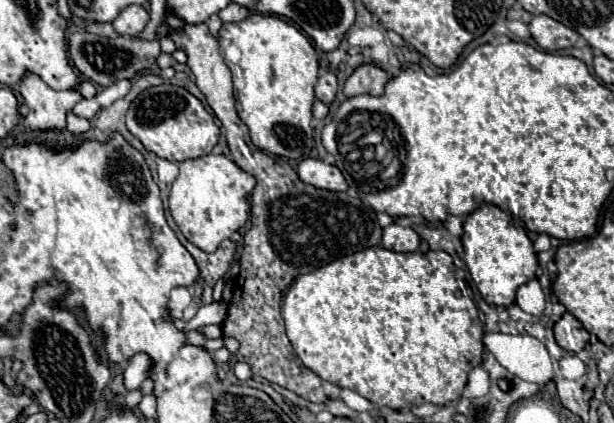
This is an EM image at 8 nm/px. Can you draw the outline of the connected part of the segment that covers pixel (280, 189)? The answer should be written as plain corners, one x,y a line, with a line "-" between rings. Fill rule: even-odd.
169,17
169,25
175,29
183,27
183,31
169,37
175,41
177,49
187,53
187,65
195,75
195,83
225,129
227,145
235,165
257,179
251,195
251,227
243,237
243,253
239,261
241,273
233,281
233,297
223,321
223,335
235,337
239,341
241,347
237,359
249,363
255,377
277,383
311,403
339,399
341,387
323,381
303,363
293,367
293,351
281,317
281,299
295,277
311,273
349,253
379,245
381,225
375,217
375,211
355,195
331,193
325,189
315,189
313,185
305,185
297,177
295,169
291,169
281,159
273,159
265,151
257,149
251,143
249,129
235,111
231,71
227,69
219,53
219,43
209,33
209,27
205,23
183,25
177,17
-
263,353
269,353
271,359
263,357

